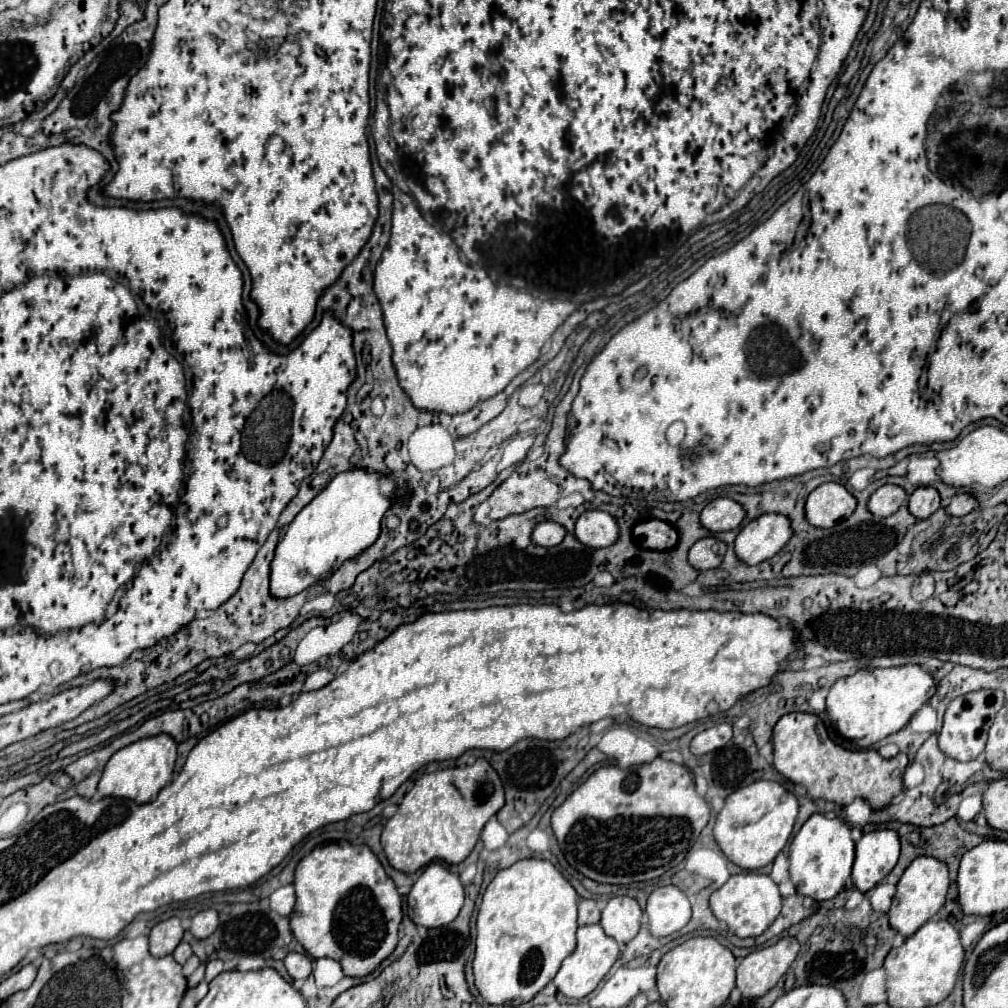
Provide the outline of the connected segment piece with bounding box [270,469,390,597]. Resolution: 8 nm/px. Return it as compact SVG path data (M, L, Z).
M352 469L336 475L326 489L316 495L288 525L276 547L270 573L270 591L276 597L290 597L326 579L346 559L368 549L380 533L380 519L390 507L390 499L378 491L380 475Z

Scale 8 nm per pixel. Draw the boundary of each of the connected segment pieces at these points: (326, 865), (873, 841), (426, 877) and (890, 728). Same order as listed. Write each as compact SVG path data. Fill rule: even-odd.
M336 841L314 847L296 865L296 905L290 915L290 927L300 945L314 957L336 959L344 975L364 977L372 973L396 947L398 925L402 921L402 899L396 891L394 881L386 875L382 863L368 845L352 845L348 841Z
M876 829L856 843L856 861L852 867L854 887L862 893L882 881L898 863L900 843L892 829Z
M430 863L408 893L408 915L416 925L442 927L458 917L464 903L464 887L456 873L448 871L442 863Z
M900 665L888 669L860 669L850 677L838 679L828 697L826 697L826 711L828 719L836 723L838 731L854 741L858 747L870 747L884 737L904 729L912 715L930 701L936 693L936 681L932 673L922 665ZM868 739L868 741L860 741Z

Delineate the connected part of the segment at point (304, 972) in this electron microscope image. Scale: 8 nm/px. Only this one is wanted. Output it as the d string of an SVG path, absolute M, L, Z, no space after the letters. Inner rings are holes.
M288 953L284 957L284 965L292 979L306 979L312 973L312 961L308 955L302 953Z

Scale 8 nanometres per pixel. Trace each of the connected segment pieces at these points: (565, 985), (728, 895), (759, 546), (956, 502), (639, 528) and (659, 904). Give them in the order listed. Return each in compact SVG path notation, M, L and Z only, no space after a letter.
M580 925L578 931L576 931L576 949L572 951L572 955L568 955L562 961L562 965L560 965L560 969L558 969L556 977L554 977L554 985L566 997L582 999L582 997L586 997L588 993L592 993L598 987L598 983L610 971L610 967L614 965L618 955L620 955L618 943L614 939L610 939L602 931L600 925Z
M744 871L732 875L720 889L716 889L710 895L712 913L716 915L718 921L726 923L730 933L738 937L754 937L764 933L778 917L780 907L782 907L782 895L778 891L778 885L768 875L756 871Z
M760 515L738 533L734 549L744 563L758 565L774 557L790 537L790 519L786 515Z
M960 493L952 499L952 503L946 507L946 513L954 515L954 517L964 517L968 515L974 507L976 507L976 497L972 493Z
M648 519L636 523L632 535L634 535L634 543L642 549L668 551L678 543L678 531L670 523L660 519Z
M666 885L650 893L646 915L650 917L650 933L654 937L664 937L680 931L690 921L692 911L686 893L674 885Z

